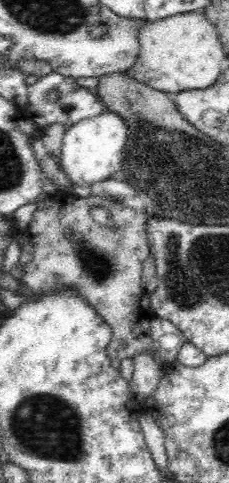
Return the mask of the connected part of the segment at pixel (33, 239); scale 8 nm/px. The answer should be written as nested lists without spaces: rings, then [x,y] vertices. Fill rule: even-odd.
[[[56,192],[51,197],[38,203],[33,213],[27,238],[34,247],[32,260],[23,266],[24,274],[19,283],[29,290],[30,294],[49,293],[58,287],[76,287],[86,297],[87,302],[95,307],[96,314],[111,327],[112,338],[107,344],[107,355],[112,358],[133,358],[148,352],[157,359],[157,352],[150,336],[151,320],[155,314],[150,309],[149,293],[142,285],[142,263],[151,253],[147,237],[146,214],[141,209],[132,209],[98,195],[82,198],[72,194]],[[93,206],[104,206],[110,210],[114,228],[103,228],[90,216]]]

